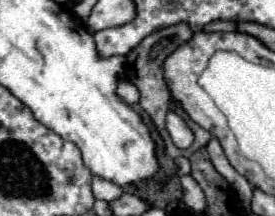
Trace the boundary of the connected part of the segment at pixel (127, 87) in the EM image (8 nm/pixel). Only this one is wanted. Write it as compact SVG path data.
M129 81L119 83L117 93L119 93L119 97L123 97L123 99L125 99L127 103L131 103L131 105L139 101L139 89L137 89L133 83L129 83Z

